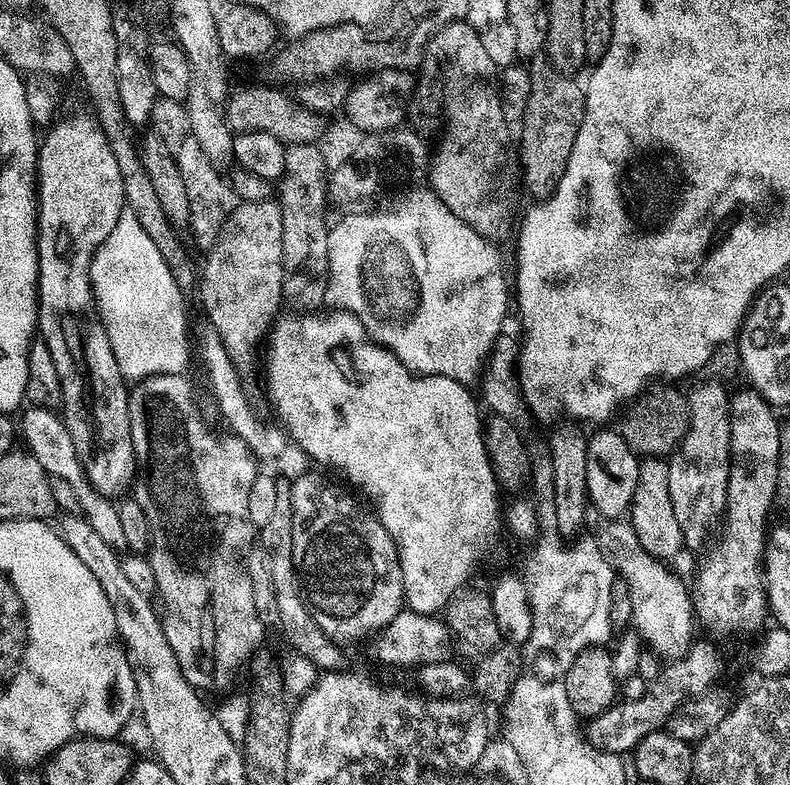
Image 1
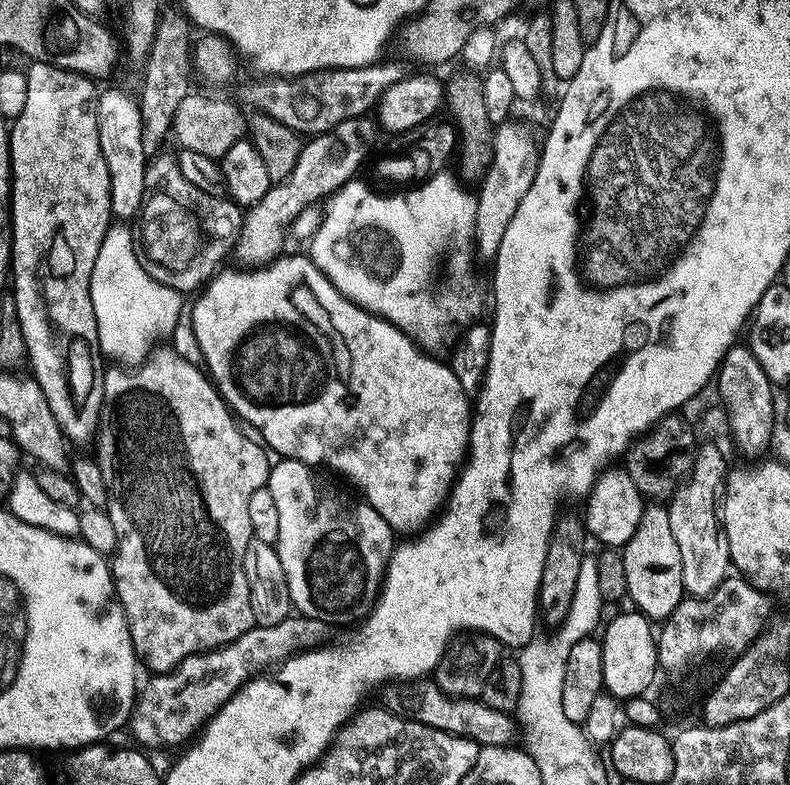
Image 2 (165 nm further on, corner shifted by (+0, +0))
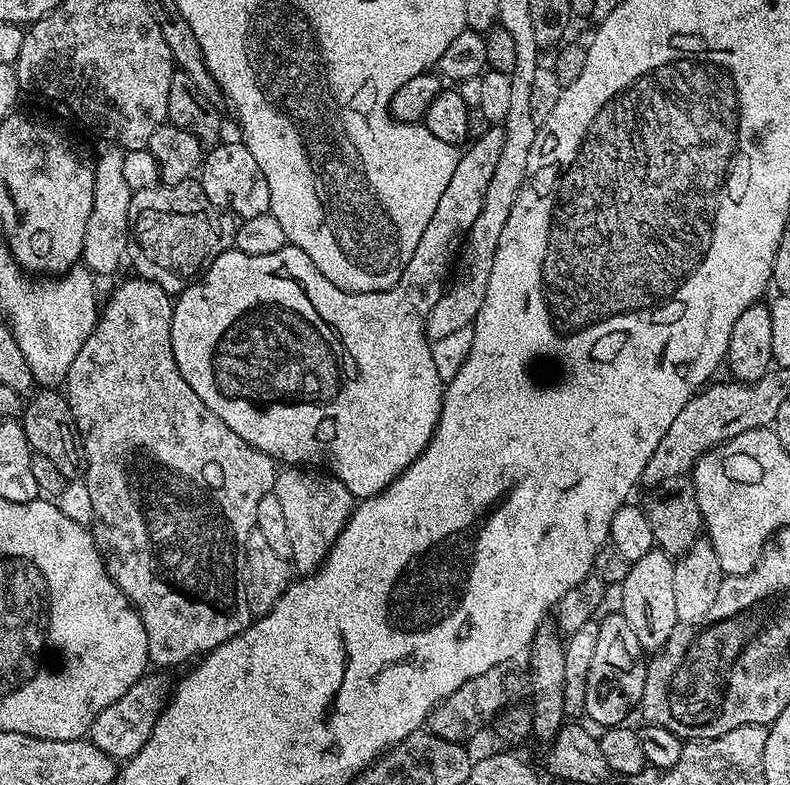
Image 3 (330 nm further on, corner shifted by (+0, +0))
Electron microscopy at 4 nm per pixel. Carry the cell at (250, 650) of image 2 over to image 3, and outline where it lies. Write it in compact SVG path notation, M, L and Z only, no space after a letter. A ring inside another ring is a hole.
M145 674L138 682L134 682L134 686L130 686L130 690L126 690L126 694L122 694L122 698L118 698L118 702L100 711L98 718L94 718L94 722L88 727L87 739L91 740L94 746L98 746L98 750L111 756L113 760L126 762L131 756L138 754L142 746L146 746L154 726L160 720L161 712L164 711L164 705L169 699L170 684L168 688L167 678Z

